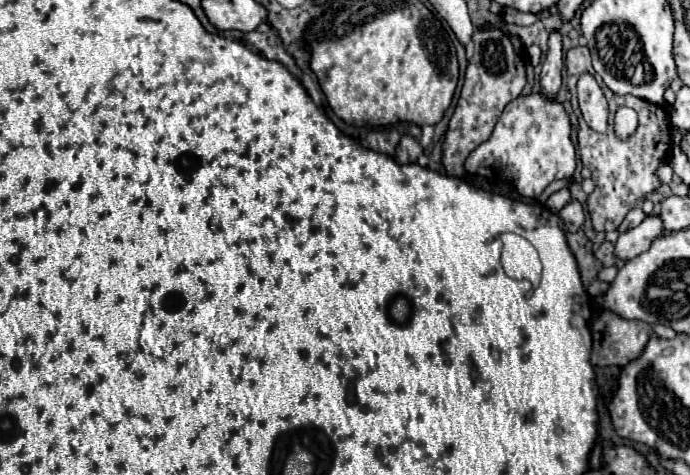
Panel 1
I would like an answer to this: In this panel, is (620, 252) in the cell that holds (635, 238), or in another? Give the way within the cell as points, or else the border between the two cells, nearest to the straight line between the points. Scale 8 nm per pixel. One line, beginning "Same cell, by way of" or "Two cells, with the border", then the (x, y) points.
Same cell, by way of (625, 243)

